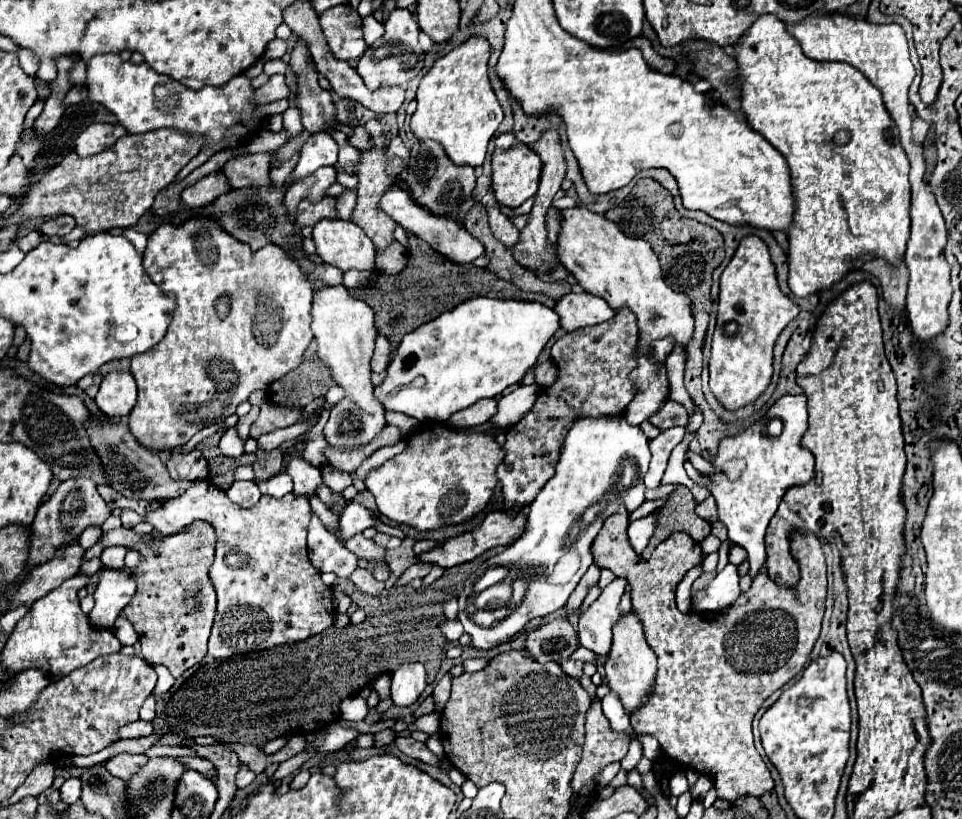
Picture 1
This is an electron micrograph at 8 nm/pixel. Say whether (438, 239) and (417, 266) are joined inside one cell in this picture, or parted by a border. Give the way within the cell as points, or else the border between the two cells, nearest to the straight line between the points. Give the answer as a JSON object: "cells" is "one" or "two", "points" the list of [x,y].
{"cells":"two","points":[[406,231],[425,240],[435,251],[446,256],[454,264],[466,265],[473,263]]}

